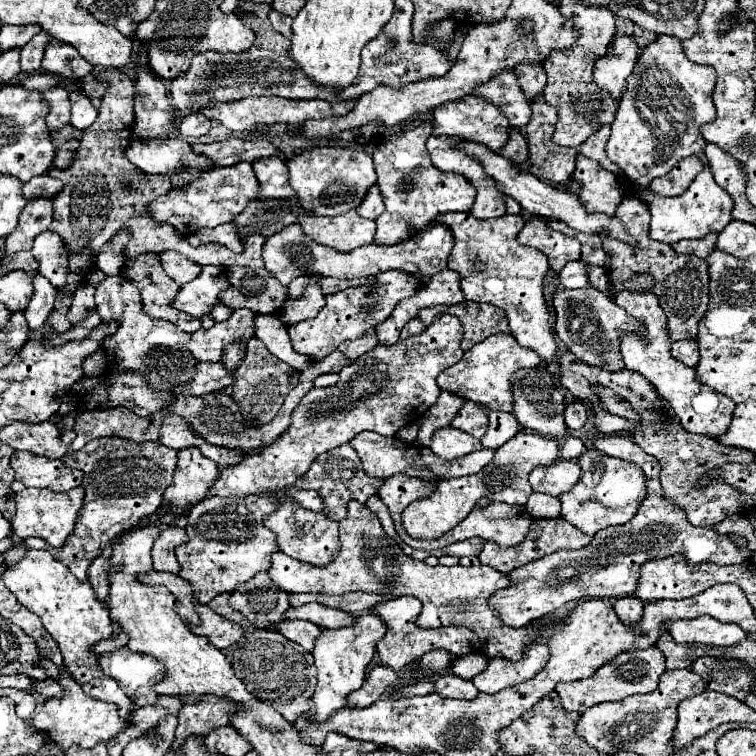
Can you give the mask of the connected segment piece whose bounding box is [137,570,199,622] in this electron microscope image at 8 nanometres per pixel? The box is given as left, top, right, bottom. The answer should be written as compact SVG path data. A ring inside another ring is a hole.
M151 570L151 572L145 572L141 576L137 576L137 580L141 580L141 584L149 584L149 586L155 586L155 584L161 584L161 586L167 586L169 592L177 598L179 602L179 614L191 622L199 622L197 620L197 614L193 610L193 590L191 590L191 584L187 584L183 578L179 578L177 574L169 574L169 572L157 572L157 570Z

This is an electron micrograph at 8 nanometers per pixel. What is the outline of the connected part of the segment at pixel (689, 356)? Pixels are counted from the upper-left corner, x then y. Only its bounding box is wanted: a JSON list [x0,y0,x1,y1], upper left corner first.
[681,340,699,366]

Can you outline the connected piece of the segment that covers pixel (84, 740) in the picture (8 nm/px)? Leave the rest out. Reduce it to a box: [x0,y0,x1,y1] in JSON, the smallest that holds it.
[31,674,125,750]

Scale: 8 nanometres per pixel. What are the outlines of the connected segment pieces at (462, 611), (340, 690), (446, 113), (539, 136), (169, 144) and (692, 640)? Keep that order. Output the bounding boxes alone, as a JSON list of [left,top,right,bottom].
[[269,500,561,660],[311,610,387,720],[433,96,509,150],[525,96,577,184],[125,138,211,186],[665,616,747,646]]

